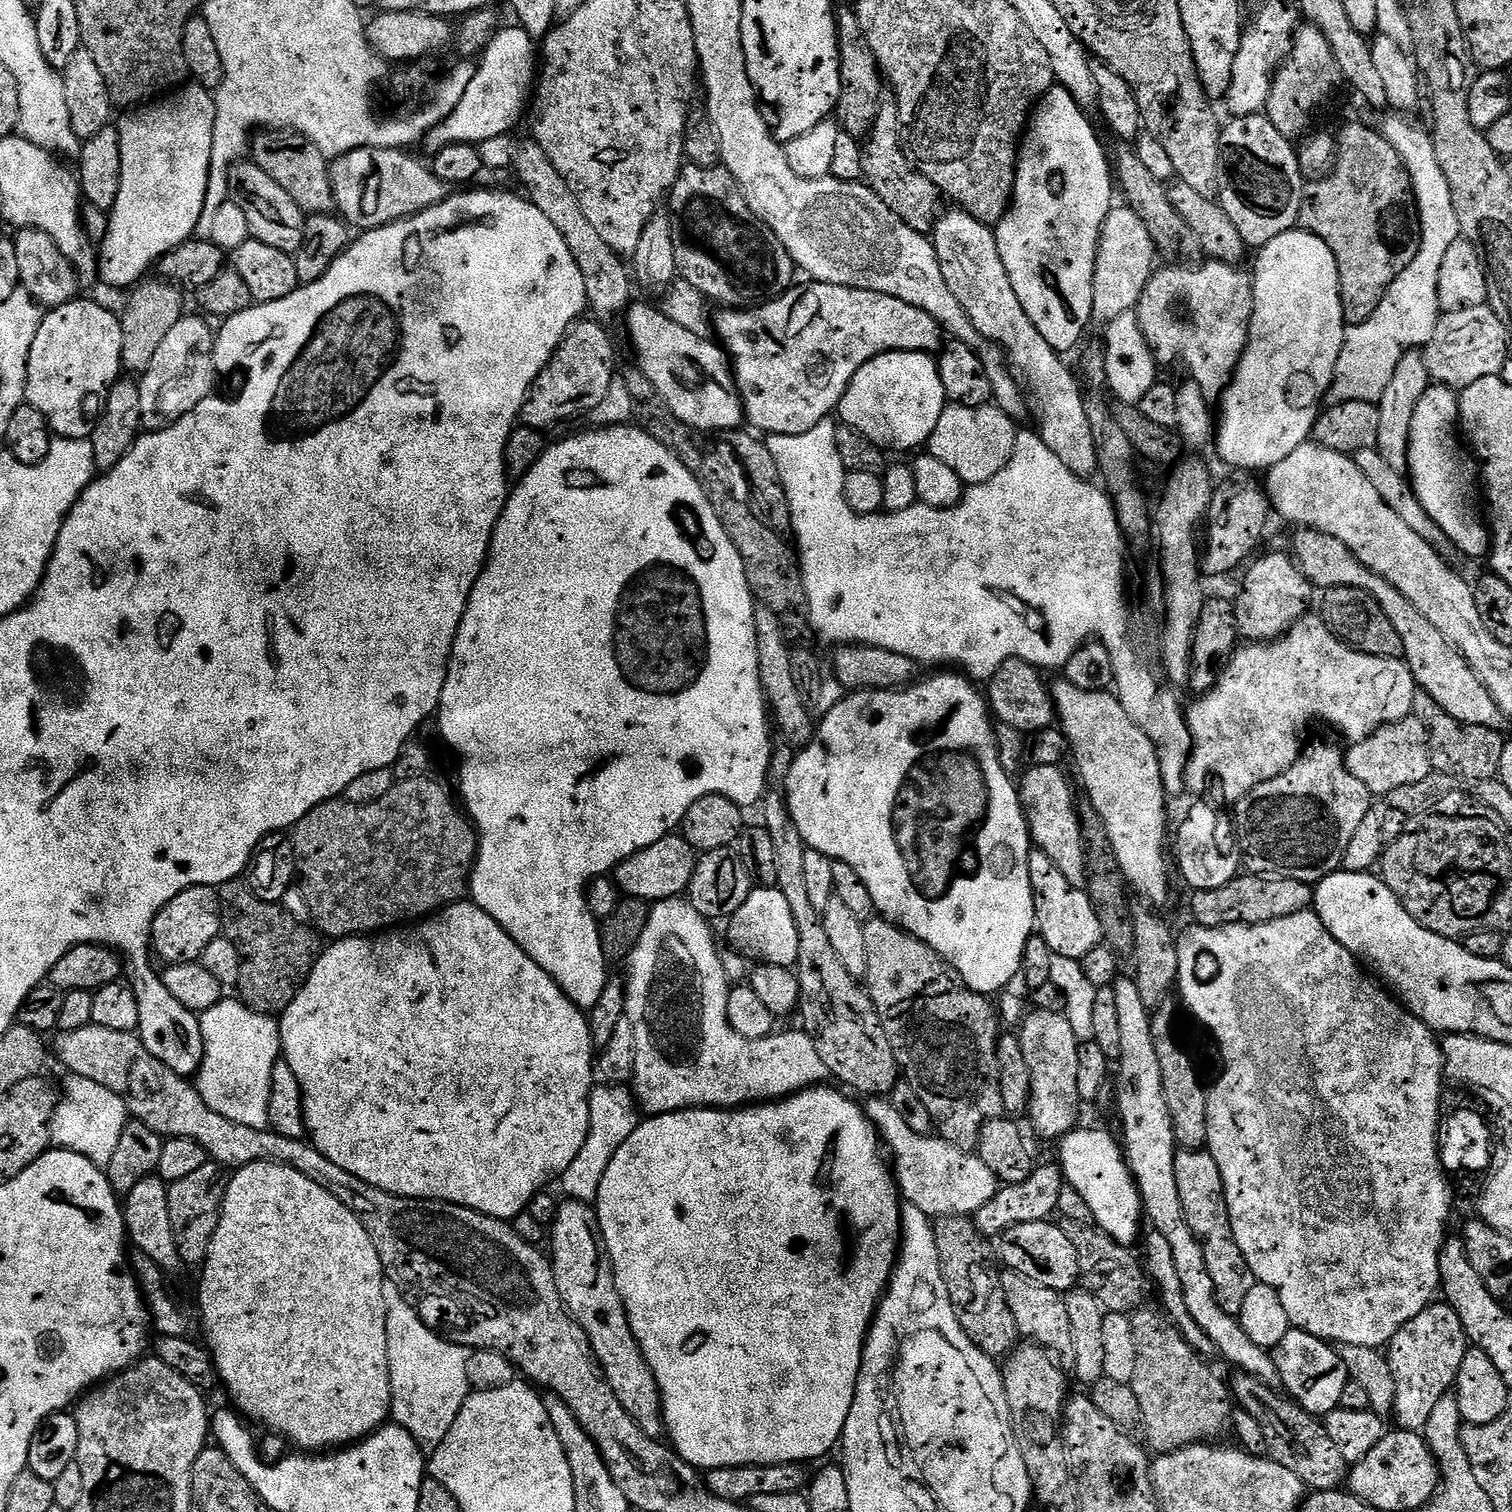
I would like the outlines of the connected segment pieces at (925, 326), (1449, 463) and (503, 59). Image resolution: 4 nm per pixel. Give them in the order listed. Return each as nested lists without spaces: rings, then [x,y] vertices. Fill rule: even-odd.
[[[819,282],[809,283],[809,288],[799,288],[793,286],[782,296],[776,297],[761,303],[759,306],[749,306],[747,308],[738,308],[735,310],[720,310],[724,312],[715,313],[714,332],[718,337],[729,361],[730,367],[736,377],[736,388],[740,391],[740,401],[744,404],[744,414],[747,423],[757,433],[767,434],[768,436],[793,436],[794,434],[806,434],[806,430],[814,430],[818,422],[829,419],[839,409],[840,400],[846,394],[854,374],[866,366],[875,356],[881,356],[887,352],[927,352],[929,354],[939,353],[940,349],[946,343],[946,333],[940,324],[926,314],[918,306],[910,306],[910,302],[902,302],[902,298],[894,298],[890,294],[878,294],[870,290],[858,290],[850,286],[838,286],[837,284],[821,284]]]
[[[1433,383],[1426,390],[1426,394],[1422,394],[1422,398],[1418,398],[1418,406],[1414,409],[1414,422],[1410,422],[1410,446],[1408,447],[1408,472],[1410,473],[1410,483],[1413,491],[1416,492],[1417,500],[1422,504],[1422,508],[1426,510],[1426,514],[1430,516],[1441,528],[1442,534],[1449,539],[1453,549],[1458,553],[1461,552],[1464,556],[1484,556],[1487,557],[1490,552],[1490,529],[1486,523],[1485,517],[1476,509],[1476,500],[1478,504],[1478,464],[1471,455],[1466,454],[1462,447],[1461,437],[1458,435],[1458,425],[1460,422],[1460,398],[1453,389],[1448,388],[1444,384]]]
[[[511,26],[512,28],[501,27],[492,35],[492,40],[481,53],[476,67],[476,74],[473,81],[466,88],[466,93],[462,96],[462,101],[455,110],[431,129],[424,139],[428,153],[435,154],[452,144],[475,144],[479,145],[482,141],[489,138],[496,138],[509,135],[512,128],[519,122],[523,112],[525,115],[530,95],[533,93],[538,72],[538,58],[534,56],[534,47],[536,42],[532,36],[526,34],[524,28]]]

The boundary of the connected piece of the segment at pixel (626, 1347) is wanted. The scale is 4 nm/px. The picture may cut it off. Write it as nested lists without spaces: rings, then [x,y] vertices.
[[[561,1199],[550,1225],[550,1244],[551,1240],[550,1259],[558,1294],[578,1326],[582,1326],[604,1372],[604,1379],[608,1381],[610,1390],[614,1390],[614,1398],[622,1402],[622,1410],[642,1426],[647,1436],[663,1437],[666,1429],[658,1382],[634,1338],[624,1303],[616,1289],[612,1263],[595,1207],[591,1203]]]

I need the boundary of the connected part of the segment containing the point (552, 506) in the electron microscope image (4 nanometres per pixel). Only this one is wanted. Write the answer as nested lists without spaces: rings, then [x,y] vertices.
[[[623,424],[623,425],[622,425],[622,426],[614,426],[614,427],[613,427],[613,428],[593,428],[593,429],[591,429],[591,430],[583,430],[583,431],[584,431],[584,432],[580,432],[580,433],[578,433],[578,434],[577,434],[577,436],[568,436],[568,437],[566,437],[566,438],[565,438],[565,440],[560,440],[560,441],[558,441],[558,442],[557,442],[557,444],[552,444],[552,443],[549,443],[549,444],[548,444],[548,445],[547,445],[547,447],[545,447],[545,450],[544,450],[544,453],[543,453],[543,454],[542,454],[542,458],[538,458],[538,462],[534,462],[534,466],[530,466],[530,470],[529,470],[529,471],[528,471],[528,472],[527,472],[527,474],[525,474],[525,475],[524,475],[524,477],[523,477],[523,478],[522,478],[522,479],[521,479],[521,480],[518,480],[518,481],[515,481],[515,483],[513,483],[513,484],[512,484],[512,485],[511,485],[511,488],[510,488],[510,491],[509,491],[509,493],[508,493],[508,501],[506,501],[506,502],[505,502],[505,503],[504,503],[504,509],[503,509],[503,510],[502,510],[502,514],[501,514],[501,515],[500,515],[500,517],[499,517],[499,518],[498,518],[498,522],[497,522],[497,523],[496,523],[496,529],[494,529],[494,530],[493,530],[493,531],[492,531],[492,541],[491,541],[491,542],[490,542],[490,546],[489,546],[489,547],[488,547],[488,562],[487,562],[487,564],[485,564],[485,565],[484,565],[484,569],[483,569],[483,570],[482,570],[482,574],[481,574],[481,575],[480,575],[480,577],[479,577],[479,578],[478,578],[478,582],[477,582],[477,583],[476,583],[476,585],[475,585],[475,586],[474,586],[474,590],[473,590],[473,591],[472,591],[472,593],[471,593],[471,594],[470,594],[470,598],[469,598],[469,599],[468,599],[468,605],[467,605],[467,606],[466,606],[466,614],[465,614],[465,615],[464,615],[464,617],[463,617],[463,618],[462,618],[462,622],[461,622],[461,623],[460,623],[460,625],[459,625],[459,626],[458,626],[458,634],[457,634],[457,635],[456,635],[456,637],[455,637],[455,638],[454,638],[454,646],[453,646],[453,647],[452,647],[452,656],[451,656],[451,657],[450,657],[450,659],[448,659],[448,673],[447,673],[447,674],[446,674],[446,686],[442,686],[442,698],[441,698],[441,699],[440,699],[440,707],[439,707],[439,709],[438,709],[438,721],[439,721],[439,720],[440,720],[440,732],[441,732],[441,734],[442,734],[442,735],[444,735],[444,740],[445,740],[445,742],[446,742],[446,743],[448,743],[448,744],[449,744],[449,746],[450,746],[450,747],[452,747],[452,748],[453,748],[453,750],[454,750],[454,751],[456,751],[456,752],[457,752],[457,754],[458,754],[458,755],[460,755],[460,792],[461,792],[461,794],[462,794],[462,795],[464,795],[464,804],[465,804],[465,805],[464,805],[464,804],[463,804],[463,807],[464,807],[464,808],[465,808],[465,809],[466,809],[466,812],[467,812],[467,815],[468,815],[468,816],[469,816],[469,817],[470,817],[470,819],[471,819],[471,821],[472,821],[472,823],[473,823],[473,825],[474,825],[474,827],[475,827],[475,829],[476,829],[476,835],[477,835],[477,837],[478,837],[478,847],[477,847],[477,850],[476,850],[476,865],[475,865],[475,866],[474,866],[474,867],[472,867],[472,882],[471,882],[471,885],[470,885],[470,900],[471,900],[471,903],[474,903],[474,904],[477,904],[477,905],[478,905],[478,907],[479,907],[479,908],[481,908],[481,909],[482,909],[482,910],[486,910],[486,914],[490,914],[490,918],[494,918],[494,922],[498,922],[498,926],[502,926],[502,927],[503,927],[503,928],[504,928],[504,929],[505,929],[505,930],[506,930],[506,934],[510,934],[510,938],[514,938],[514,942],[518,942],[518,946],[522,946],[522,950],[526,950],[526,954],[530,954],[530,958],[534,958],[534,962],[538,962],[538,966],[542,966],[542,970],[546,970],[546,974],[550,974],[550,978],[554,978],[554,982],[558,982],[558,986],[559,986],[559,987],[560,987],[560,988],[561,988],[561,990],[562,990],[562,991],[563,991],[563,992],[565,992],[565,993],[566,993],[566,994],[567,994],[567,996],[568,996],[568,997],[570,997],[570,999],[572,999],[572,1001],[574,1001],[574,1002],[575,1002],[575,1003],[576,1003],[576,1005],[577,1005],[577,1006],[578,1006],[578,1007],[580,1007],[580,1008],[582,1008],[582,1009],[585,1009],[585,1010],[587,1010],[587,1009],[589,1009],[589,1008],[592,1008],[592,1007],[593,1007],[593,1006],[594,1006],[594,1002],[598,1002],[598,994],[602,994],[602,990],[603,990],[603,989],[604,989],[604,987],[605,987],[605,986],[606,986],[606,982],[607,982],[607,981],[608,981],[608,979],[609,979],[609,978],[610,978],[610,972],[608,972],[608,968],[610,968],[610,961],[609,961],[609,960],[607,960],[607,958],[605,958],[605,957],[604,957],[604,955],[603,955],[603,954],[602,954],[602,942],[601,942],[601,941],[600,941],[600,924],[599,924],[599,923],[598,923],[598,921],[597,921],[597,919],[596,919],[596,917],[595,917],[595,916],[593,916],[593,914],[592,914],[592,911],[591,911],[591,910],[590,910],[590,906],[589,906],[589,905],[588,905],[588,893],[587,893],[587,891],[586,891],[586,889],[587,889],[587,887],[588,887],[588,885],[589,885],[589,884],[591,884],[591,883],[592,883],[592,881],[593,881],[593,880],[595,880],[595,879],[596,879],[596,877],[598,877],[598,876],[606,876],[606,875],[609,875],[609,873],[611,873],[611,872],[612,872],[612,871],[613,871],[613,869],[615,869],[615,867],[616,867],[616,865],[618,865],[618,864],[620,864],[620,863],[622,863],[622,861],[623,861],[623,860],[625,860],[625,859],[626,859],[626,858],[630,858],[630,857],[631,857],[631,856],[632,856],[632,855],[633,855],[633,854],[634,854],[634,853],[636,853],[636,852],[637,852],[637,851],[638,851],[638,850],[642,850],[642,849],[643,849],[643,848],[645,848],[645,847],[646,847],[646,846],[654,846],[654,842],[658,842],[658,841],[659,841],[659,840],[660,840],[660,839],[662,839],[662,837],[664,837],[664,836],[667,836],[667,835],[669,835],[669,834],[672,834],[672,833],[675,833],[675,832],[676,832],[676,831],[677,831],[677,829],[679,829],[679,826],[680,826],[680,824],[681,824],[681,822],[682,822],[682,821],[684,821],[684,815],[685,815],[685,814],[686,814],[686,810],[690,810],[690,806],[694,806],[694,802],[698,802],[698,798],[702,798],[702,797],[703,797],[703,796],[725,796],[725,797],[726,797],[726,798],[730,798],[730,799],[731,799],[731,800],[732,800],[732,801],[733,801],[733,802],[734,802],[734,803],[735,803],[735,804],[738,804],[738,805],[741,805],[741,806],[749,806],[749,805],[748,805],[748,804],[756,804],[756,805],[759,805],[759,804],[760,804],[760,803],[761,803],[761,801],[763,801],[763,799],[764,799],[764,793],[765,793],[765,791],[766,791],[766,789],[767,789],[767,788],[768,788],[768,787],[769,787],[769,784],[770,784],[770,781],[769,781],[769,778],[768,778],[768,767],[769,767],[769,766],[770,766],[770,762],[771,762],[771,761],[772,761],[772,750],[773,750],[773,747],[774,747],[774,741],[772,741],[772,740],[771,740],[771,738],[770,738],[770,737],[768,737],[768,728],[769,728],[769,732],[770,732],[770,709],[769,709],[769,707],[768,707],[768,705],[767,705],[767,703],[766,703],[766,697],[765,697],[765,694],[764,694],[764,687],[763,687],[763,686],[762,686],[762,682],[761,682],[761,681],[760,681],[760,671],[759,671],[759,670],[758,670],[758,642],[757,642],[757,641],[756,641],[756,609],[757,609],[757,607],[758,607],[758,604],[757,604],[757,601],[756,601],[756,600],[755,600],[755,599],[754,599],[754,597],[753,597],[753,594],[752,594],[752,588],[751,588],[751,586],[749,586],[749,584],[748,584],[748,579],[747,579],[747,578],[746,578],[746,570],[745,570],[745,569],[744,569],[744,563],[743,563],[743,562],[742,562],[742,558],[741,558],[741,557],[740,557],[740,555],[739,555],[739,554],[738,554],[738,550],[737,550],[737,549],[736,549],[736,547],[735,547],[735,546],[734,546],[734,542],[733,542],[733,541],[732,541],[732,539],[731,539],[731,538],[730,538],[730,534],[726,534],[726,530],[725,530],[725,529],[724,529],[724,527],[723,527],[723,526],[722,526],[722,522],[718,522],[718,514],[714,514],[714,506],[710,506],[710,498],[706,498],[706,494],[705,494],[705,493],[704,493],[704,491],[703,491],[703,490],[702,490],[702,486],[701,486],[701,485],[700,485],[700,483],[699,483],[699,482],[698,482],[698,478],[694,478],[694,474],[690,474],[690,470],[686,470],[686,466],[682,466],[682,462],[681,462],[681,461],[680,461],[680,460],[679,460],[679,458],[678,458],[678,457],[677,457],[677,456],[675,456],[675,454],[674,454],[674,453],[673,453],[673,452],[671,452],[671,451],[670,451],[670,450],[669,450],[669,448],[667,448],[667,447],[666,447],[666,446],[662,446],[662,442],[658,442],[658,441],[657,441],[657,440],[656,440],[656,439],[654,439],[654,438],[653,438],[653,436],[652,436],[652,435],[650,435],[650,434],[649,434],[649,432],[646,432],[646,431],[644,431],[644,429],[643,429],[643,428],[641,428],[641,427],[639,427],[639,426],[629,426],[629,425],[626,425],[626,424]]]

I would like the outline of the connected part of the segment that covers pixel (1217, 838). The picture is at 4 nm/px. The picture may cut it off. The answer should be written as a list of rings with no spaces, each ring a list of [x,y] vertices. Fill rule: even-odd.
[[[1196,804],[1188,812],[1188,817],[1174,832],[1174,860],[1180,863],[1180,872],[1192,890],[1218,890],[1218,886],[1226,886],[1237,876],[1242,868],[1242,857],[1234,835],[1234,824],[1228,820],[1212,804]]]

